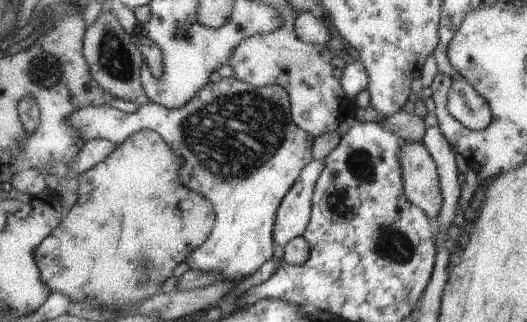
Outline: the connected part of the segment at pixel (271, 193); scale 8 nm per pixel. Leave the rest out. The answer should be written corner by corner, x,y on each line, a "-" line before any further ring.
234,77
221,78
218,83
208,82
190,102
177,108
168,109
148,102
127,114
110,106
88,106
74,111
67,123
79,132
84,142
89,139
106,139
116,146
126,141
135,129
156,132
171,151
183,159
183,165
178,171
183,186
203,195
215,210
215,226
210,235
202,246
187,255
185,262
190,269
220,270
222,280
234,283
237,283
235,275
248,277
272,255
275,211
302,169
311,161
311,143
314,141
314,137
302,131
291,118
290,96
285,88
279,85
259,88

